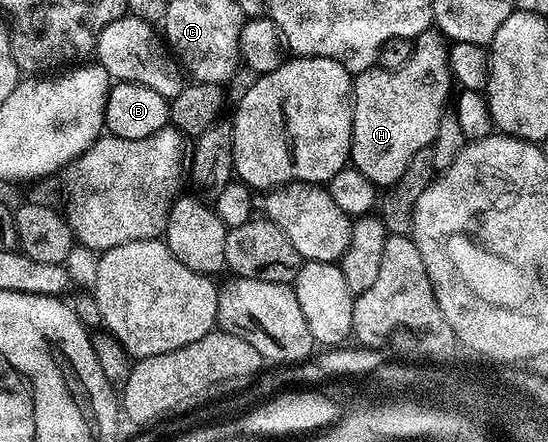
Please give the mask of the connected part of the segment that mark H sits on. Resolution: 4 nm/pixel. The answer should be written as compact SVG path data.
M433 28L415 38L410 61L402 64L402 68L373 68L355 75L350 162L377 188L387 188L402 180L410 160L418 152L429 149L438 136L438 124L446 113L444 104L454 87L448 66L449 47L444 35Z

